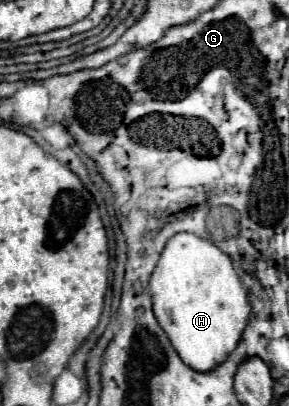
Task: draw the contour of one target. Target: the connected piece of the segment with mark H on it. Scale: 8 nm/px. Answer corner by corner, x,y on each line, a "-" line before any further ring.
175,234
165,244
151,274
153,314
179,358
195,372
211,372
237,348
249,324
251,306
231,258
213,242
195,234

